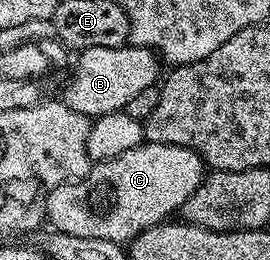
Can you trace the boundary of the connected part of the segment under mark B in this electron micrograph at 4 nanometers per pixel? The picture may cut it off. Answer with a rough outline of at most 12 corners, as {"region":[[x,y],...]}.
{"region":[[92,47],[76,56],[63,95],[90,117],[126,110],[154,86],[148,47]]}

